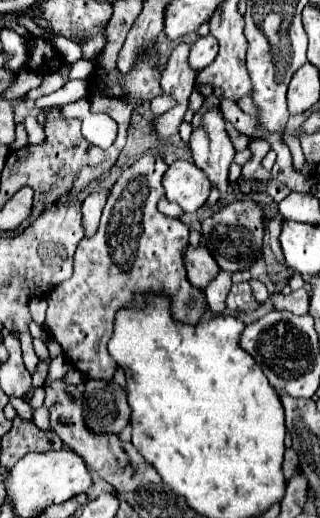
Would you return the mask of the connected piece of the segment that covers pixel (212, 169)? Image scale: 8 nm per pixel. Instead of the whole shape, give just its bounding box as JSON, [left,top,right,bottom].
[190,106,234,194]

